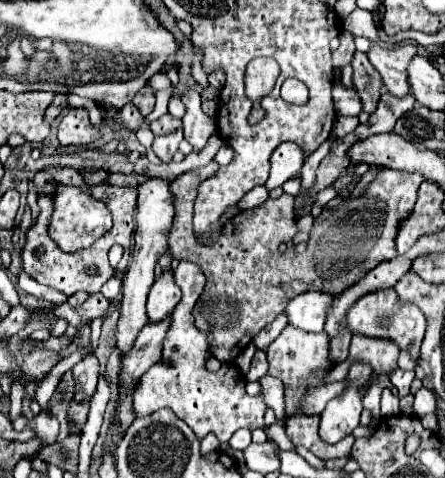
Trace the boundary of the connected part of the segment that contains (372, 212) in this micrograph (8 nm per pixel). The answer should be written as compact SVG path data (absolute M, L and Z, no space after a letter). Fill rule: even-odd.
M212 161L204 169L186 171L170 183L170 193L172 193L174 209L176 209L174 225L170 227L170 255L178 261L186 259L186 261L200 265L202 273L206 275L204 293L196 301L196 307L192 313L194 323L204 333L212 331L212 323L214 323L214 331L212 331L214 339L210 343L210 355L214 355L218 361L230 361L230 363L234 363L234 359L240 355L240 351L246 345L250 345L250 341L258 335L258 331L264 329L266 325L270 325L284 311L286 303L290 299L294 299L296 295L310 291L310 289L330 293L330 295L340 295L346 287L354 285L358 279L362 279L376 265L380 265L382 261L394 259L398 255L394 249L394 235L398 233L398 225L412 213L418 187L424 181L422 175L418 177L416 173L406 173L406 171L396 171L396 169L380 171L378 177L366 187L368 191L364 197L354 199L354 201L344 201L342 205L338 205L334 209L322 211L322 215L314 221L310 241L306 243L306 249L302 253L298 253L292 245L292 237L296 235L296 219L292 213L294 197L290 197L290 195L282 195L278 199L268 199L260 207L246 209L246 211L234 215L230 221L224 223L216 243L202 247L194 241L194 235L192 235L192 207L194 207L196 187L199 186L200 181L212 177L218 171L218 167L220 165L216 161ZM280 243L288 245L288 249L284 253L278 251Z

